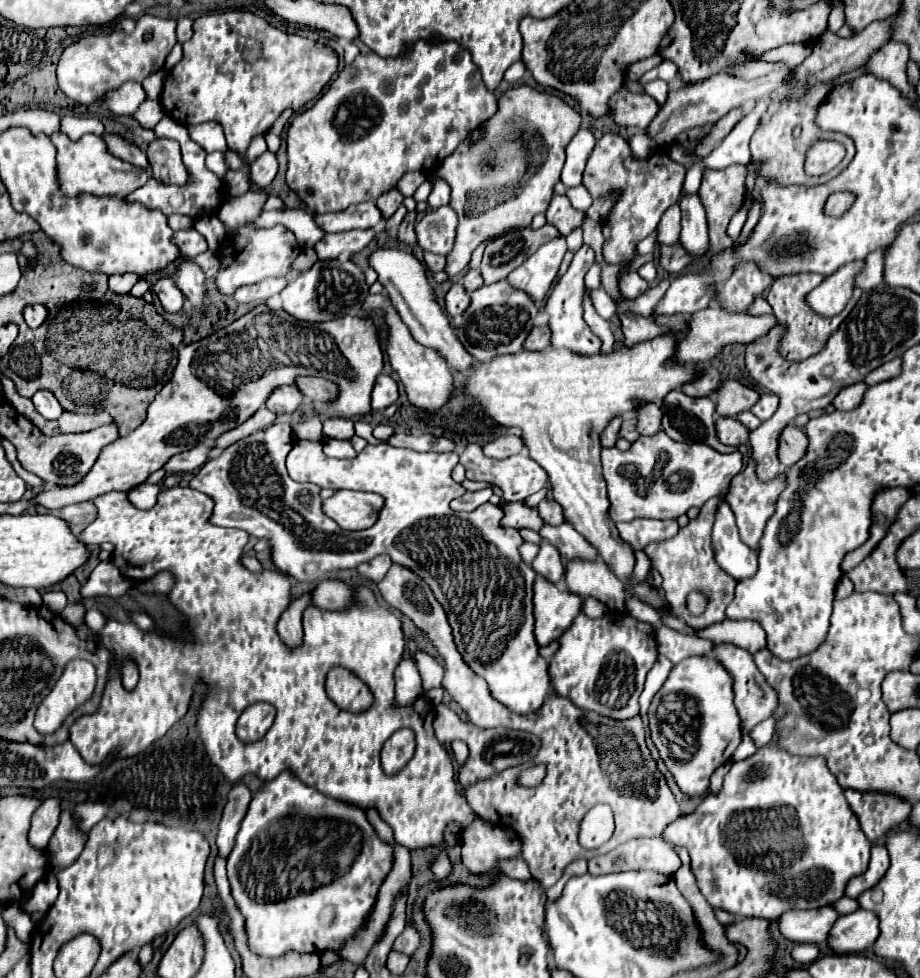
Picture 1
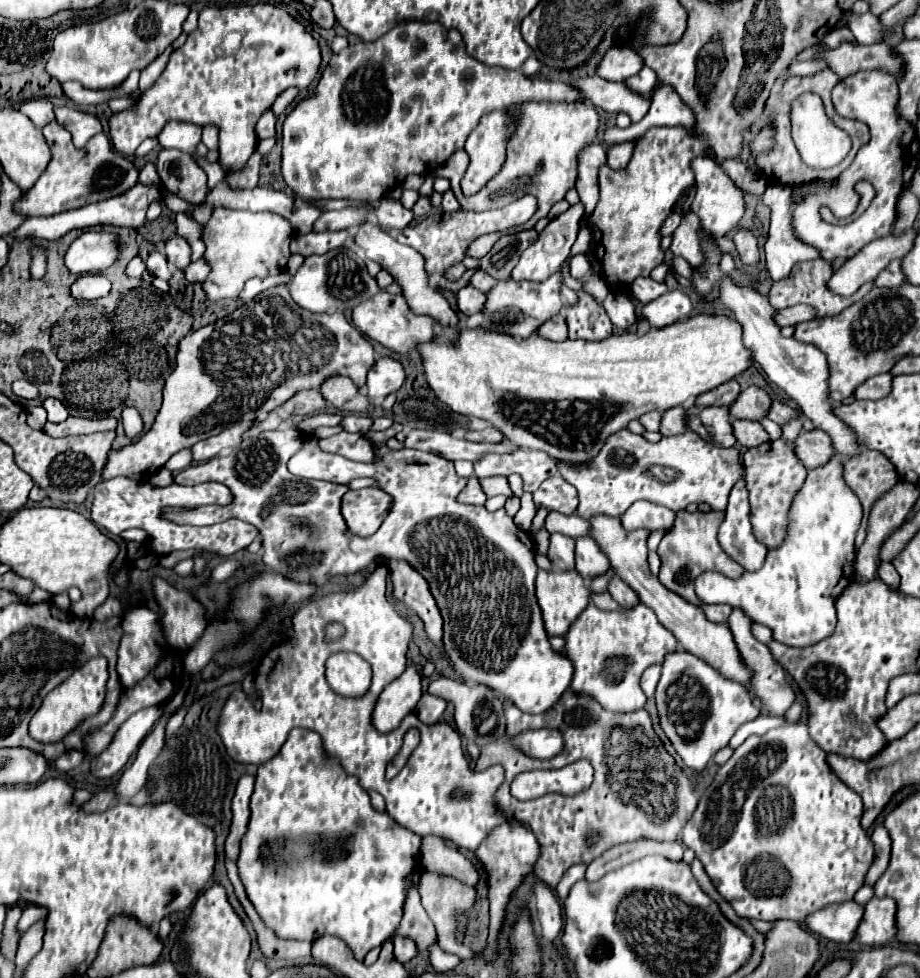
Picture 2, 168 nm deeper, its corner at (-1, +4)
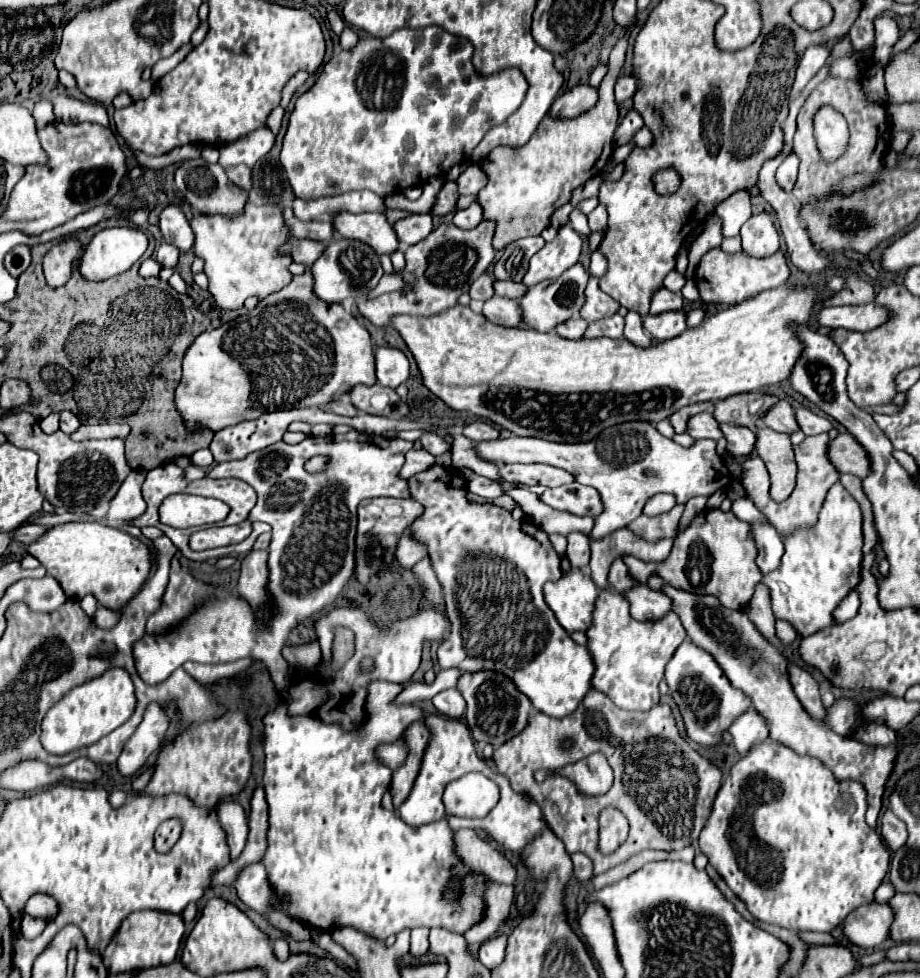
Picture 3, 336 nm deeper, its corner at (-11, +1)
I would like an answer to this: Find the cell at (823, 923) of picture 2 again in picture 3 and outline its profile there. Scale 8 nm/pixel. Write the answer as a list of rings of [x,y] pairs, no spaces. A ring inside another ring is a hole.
[[[871,902],[869,906],[861,906],[853,914],[849,914],[843,930],[845,936],[859,948],[875,948],[889,938],[893,918],[893,908],[887,902]]]

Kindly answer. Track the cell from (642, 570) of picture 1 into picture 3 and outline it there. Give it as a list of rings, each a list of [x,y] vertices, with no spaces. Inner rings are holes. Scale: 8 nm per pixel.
[[[697,496],[697,498],[691,498],[691,500],[685,504],[685,514],[683,514],[683,518],[681,518],[679,532],[681,532],[681,530],[685,530],[685,528],[689,526],[689,522],[691,522],[699,512],[703,512],[703,510],[705,510],[707,500],[709,500],[709,496]]]

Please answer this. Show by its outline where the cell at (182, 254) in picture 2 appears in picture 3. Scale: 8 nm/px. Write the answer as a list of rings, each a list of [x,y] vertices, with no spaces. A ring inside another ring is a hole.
[[[167,204],[159,214],[159,228],[165,242],[171,242],[181,252],[193,248],[193,232],[179,204]]]

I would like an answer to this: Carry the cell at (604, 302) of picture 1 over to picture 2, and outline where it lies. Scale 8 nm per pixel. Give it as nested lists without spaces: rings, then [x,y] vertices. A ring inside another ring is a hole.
[[[615,291],[609,293],[607,299],[603,301],[603,307],[605,307],[605,311],[607,311],[607,315],[615,327],[627,329],[629,325],[635,325],[633,305],[623,293],[615,293]]]

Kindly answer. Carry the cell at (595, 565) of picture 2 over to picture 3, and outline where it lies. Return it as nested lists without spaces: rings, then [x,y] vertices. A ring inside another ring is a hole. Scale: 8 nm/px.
[[[617,558],[617,560],[613,562],[611,570],[609,570],[609,584],[611,584],[617,592],[625,594],[627,590],[631,590],[633,586],[637,586],[639,582],[629,574],[629,568],[625,566],[625,562],[623,562],[621,558]]]

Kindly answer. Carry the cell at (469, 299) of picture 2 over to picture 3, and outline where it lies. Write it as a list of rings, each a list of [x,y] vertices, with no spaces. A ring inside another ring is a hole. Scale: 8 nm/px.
[[[493,296],[491,300],[487,300],[485,306],[483,306],[483,314],[491,322],[503,324],[503,326],[519,326],[523,322],[519,302],[507,300],[507,298],[501,298],[501,296]]]

